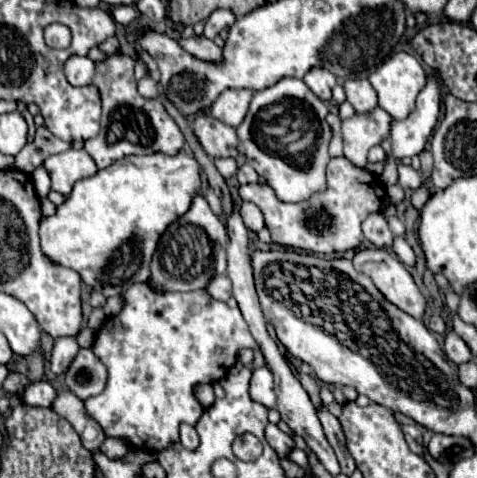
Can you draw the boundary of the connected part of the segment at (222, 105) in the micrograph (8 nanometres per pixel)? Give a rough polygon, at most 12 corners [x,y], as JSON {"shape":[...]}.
{"shape":[[225,90],[213,118],[237,128],[249,110],[251,90]]}

